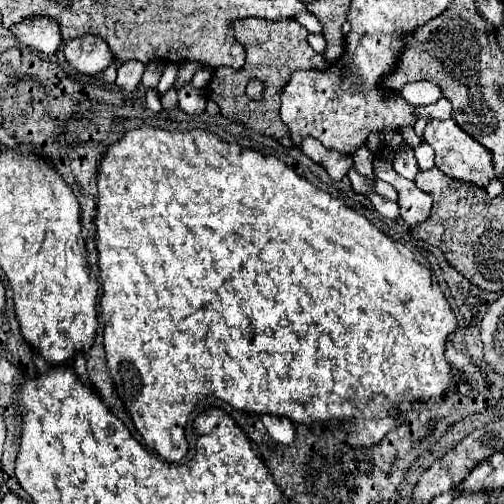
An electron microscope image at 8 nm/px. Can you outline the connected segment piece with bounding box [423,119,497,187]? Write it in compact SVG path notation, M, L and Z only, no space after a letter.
M453 119L429 121L423 139L435 149L435 167L439 167L445 175L477 187L485 187L489 181L497 179L491 163L491 151L487 151L479 141L469 137L459 125L455 125Z

